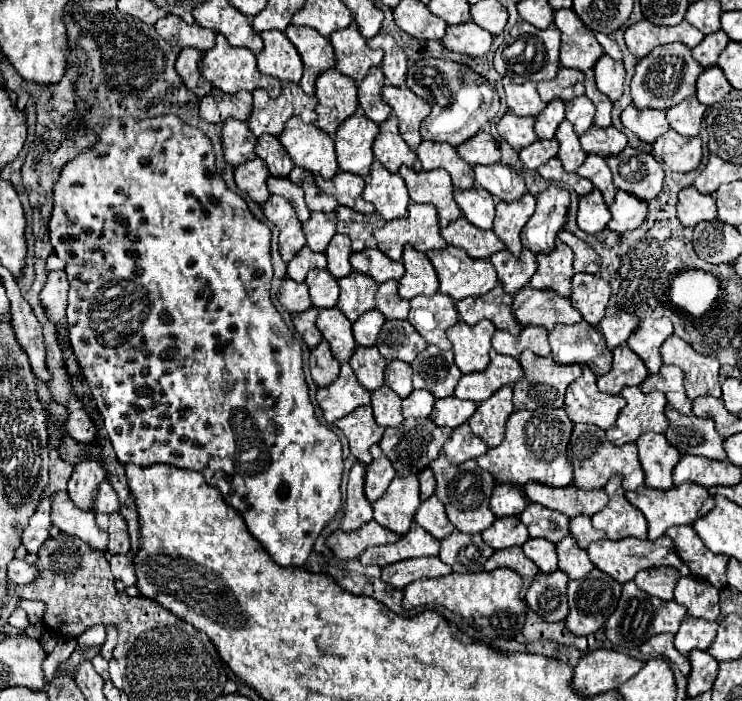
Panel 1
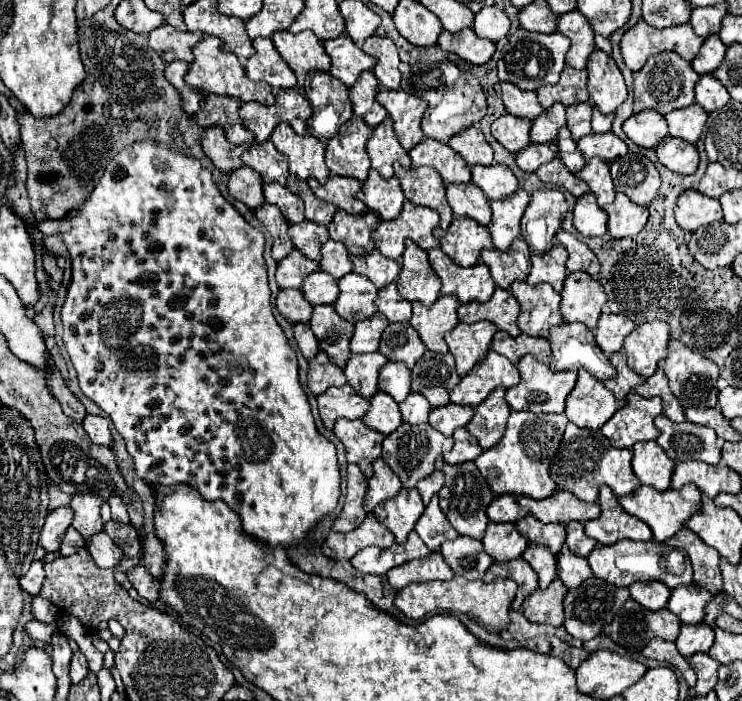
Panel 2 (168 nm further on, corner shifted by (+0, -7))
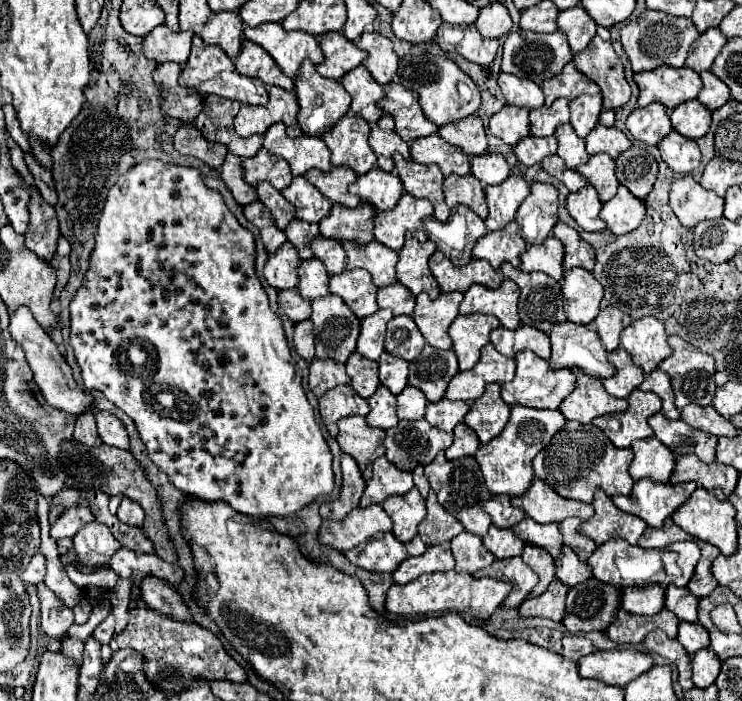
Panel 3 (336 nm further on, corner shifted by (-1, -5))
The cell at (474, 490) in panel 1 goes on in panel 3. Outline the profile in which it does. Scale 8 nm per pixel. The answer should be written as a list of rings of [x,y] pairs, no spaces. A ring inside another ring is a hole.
[[[439,453],[429,465],[425,465],[425,477],[427,477],[431,489],[437,493],[439,503],[451,515],[455,515],[469,533],[475,533],[479,537],[483,537],[487,533],[487,529],[491,525],[491,517],[483,511],[483,503],[491,497],[491,493],[487,491],[481,469],[473,457],[459,457],[459,459],[449,461],[449,459],[445,459],[443,453]]]

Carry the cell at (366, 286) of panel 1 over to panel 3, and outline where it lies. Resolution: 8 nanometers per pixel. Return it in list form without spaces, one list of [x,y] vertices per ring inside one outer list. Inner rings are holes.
[[[353,269],[353,271],[343,271],[339,275],[331,275],[329,293],[343,297],[347,307],[361,319],[379,309],[375,301],[377,287],[373,285],[371,275],[363,269]]]

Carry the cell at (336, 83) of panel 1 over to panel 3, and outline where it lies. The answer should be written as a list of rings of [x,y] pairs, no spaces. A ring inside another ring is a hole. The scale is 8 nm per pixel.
[[[305,59],[299,67],[299,73],[295,77],[295,95],[299,101],[299,113],[297,113],[297,123],[307,135],[323,135],[327,129],[331,129],[349,109],[351,97],[345,93],[343,85],[339,81],[321,77],[315,69],[315,65]]]

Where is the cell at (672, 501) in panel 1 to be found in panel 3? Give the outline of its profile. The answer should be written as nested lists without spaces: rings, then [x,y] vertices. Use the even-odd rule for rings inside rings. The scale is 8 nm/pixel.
[[[651,479],[635,481],[629,495],[615,495],[611,501],[625,513],[641,517],[651,527],[661,527],[675,509],[679,509],[695,491],[695,483],[657,483]]]

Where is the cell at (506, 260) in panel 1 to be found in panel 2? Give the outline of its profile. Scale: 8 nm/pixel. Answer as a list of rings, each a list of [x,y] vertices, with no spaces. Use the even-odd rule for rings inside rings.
[[[522,237],[514,241],[506,253],[498,249],[486,249],[482,251],[480,259],[490,267],[494,283],[502,289],[510,289],[514,281],[526,281],[530,273],[530,251]]]

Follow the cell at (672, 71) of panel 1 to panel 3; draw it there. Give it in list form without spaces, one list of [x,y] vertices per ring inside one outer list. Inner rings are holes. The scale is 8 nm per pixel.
[[[661,65],[657,69],[635,73],[633,75],[639,87],[639,107],[649,105],[651,101],[663,103],[667,109],[675,109],[677,105],[697,99],[701,91],[701,79],[691,69],[675,69]]]

